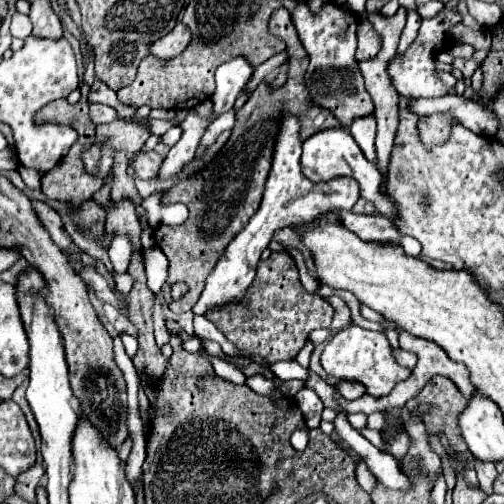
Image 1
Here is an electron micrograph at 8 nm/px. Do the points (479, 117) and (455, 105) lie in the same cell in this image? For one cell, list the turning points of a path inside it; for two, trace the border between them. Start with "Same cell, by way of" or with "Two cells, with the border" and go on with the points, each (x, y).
Same cell, by way of (467, 113)

